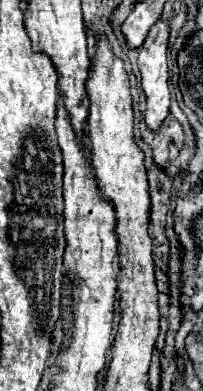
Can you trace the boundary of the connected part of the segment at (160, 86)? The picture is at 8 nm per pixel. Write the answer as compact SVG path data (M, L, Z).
M158 20L150 34L146 36L142 48L138 50L138 70L142 78L142 90L146 94L144 122L156 132L170 108L170 90L168 90L168 22Z

